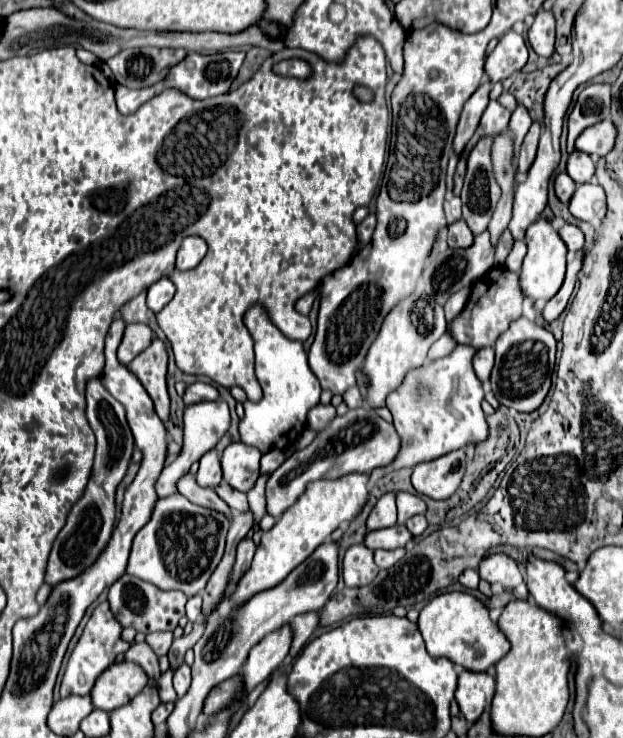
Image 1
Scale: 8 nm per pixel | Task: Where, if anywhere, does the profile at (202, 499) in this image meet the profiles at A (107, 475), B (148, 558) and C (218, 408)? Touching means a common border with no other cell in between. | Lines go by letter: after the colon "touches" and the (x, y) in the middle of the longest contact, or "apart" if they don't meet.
A: apart
B: touches (203, 507)
C: touches (179, 481)

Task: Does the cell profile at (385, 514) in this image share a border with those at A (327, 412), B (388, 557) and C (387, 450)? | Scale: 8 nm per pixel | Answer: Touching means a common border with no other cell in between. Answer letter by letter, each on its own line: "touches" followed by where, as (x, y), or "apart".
A: apart
B: apart
C: apart

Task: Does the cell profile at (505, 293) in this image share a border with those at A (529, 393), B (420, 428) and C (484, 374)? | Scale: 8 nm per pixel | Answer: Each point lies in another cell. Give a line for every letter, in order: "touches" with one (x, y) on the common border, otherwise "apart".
A: touches (508, 328)
B: touches (468, 345)
C: touches (484, 347)

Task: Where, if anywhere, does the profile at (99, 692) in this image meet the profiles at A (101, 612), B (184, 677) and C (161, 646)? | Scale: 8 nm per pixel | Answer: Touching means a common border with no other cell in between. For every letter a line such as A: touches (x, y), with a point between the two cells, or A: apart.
A: touches (100, 675)
B: apart
C: apart

